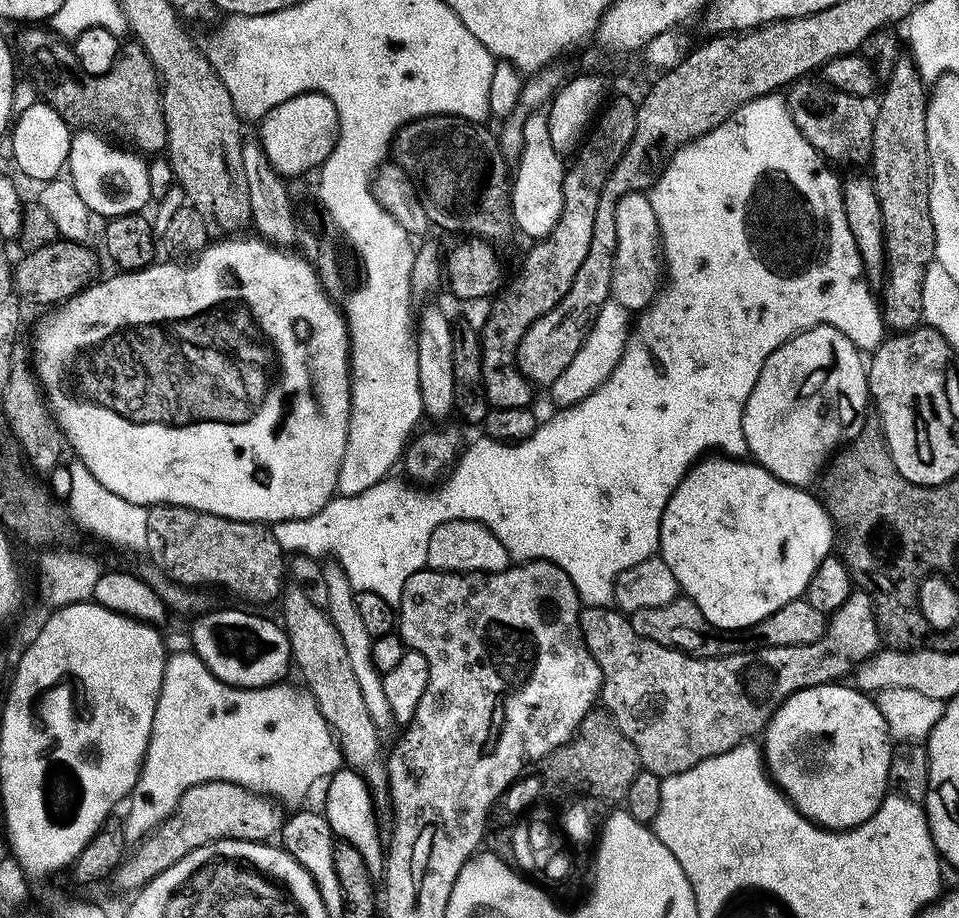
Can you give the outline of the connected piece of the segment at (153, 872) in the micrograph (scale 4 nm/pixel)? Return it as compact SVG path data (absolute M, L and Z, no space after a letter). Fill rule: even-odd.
M206 782L186 790L178 806L164 821L149 832L136 848L127 853L114 873L116 884L127 894L145 888L162 870L170 870L178 858L186 858L190 850L219 840L259 840L268 842L279 833L286 812L279 803L251 792L241 784ZM281 808L281 809L280 809Z

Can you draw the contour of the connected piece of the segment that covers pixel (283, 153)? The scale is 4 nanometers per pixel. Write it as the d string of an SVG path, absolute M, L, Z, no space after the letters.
M321 92L287 97L259 120L258 128L258 139L266 158L270 158L270 166L285 178L300 176L311 168L319 169L340 137L338 110L334 110L334 102Z

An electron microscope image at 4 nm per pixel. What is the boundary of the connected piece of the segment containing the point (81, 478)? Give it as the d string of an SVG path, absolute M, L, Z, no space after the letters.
M69 463L68 469L71 485L66 504L73 521L79 527L81 524L90 535L116 548L143 553L148 546L148 508L143 504L126 502L126 498L118 498L118 494L110 494L110 490L106 490L106 486L102 486L102 482L98 482L98 478L79 463Z

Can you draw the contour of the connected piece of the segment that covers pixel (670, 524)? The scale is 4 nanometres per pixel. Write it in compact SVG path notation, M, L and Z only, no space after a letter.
M708 454L693 464L692 469L682 478L682 482L678 482L670 502L666 502L666 510L660 519L660 546L658 549L660 559L666 562L666 566L670 566L674 578L678 578L681 593L696 603L698 610L702 610L706 622L710 622L715 628L725 630L753 628L758 622L762 622L762 618L774 614L774 610L778 610L782 606L786 606L786 602L801 599L814 570L818 570L820 563L829 556L833 548L832 519L817 497L815 500L803 487L782 482L758 463L749 462L744 458L729 458L723 454Z

